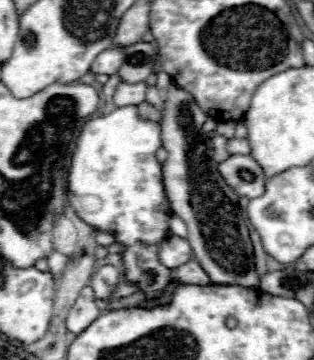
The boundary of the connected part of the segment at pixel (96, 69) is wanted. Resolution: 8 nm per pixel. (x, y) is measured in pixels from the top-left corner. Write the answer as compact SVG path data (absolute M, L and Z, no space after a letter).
M112 46L112 48L106 48L104 52L100 52L92 64L92 72L94 74L116 74L118 68L122 66L122 60L124 60L124 48L122 46Z

